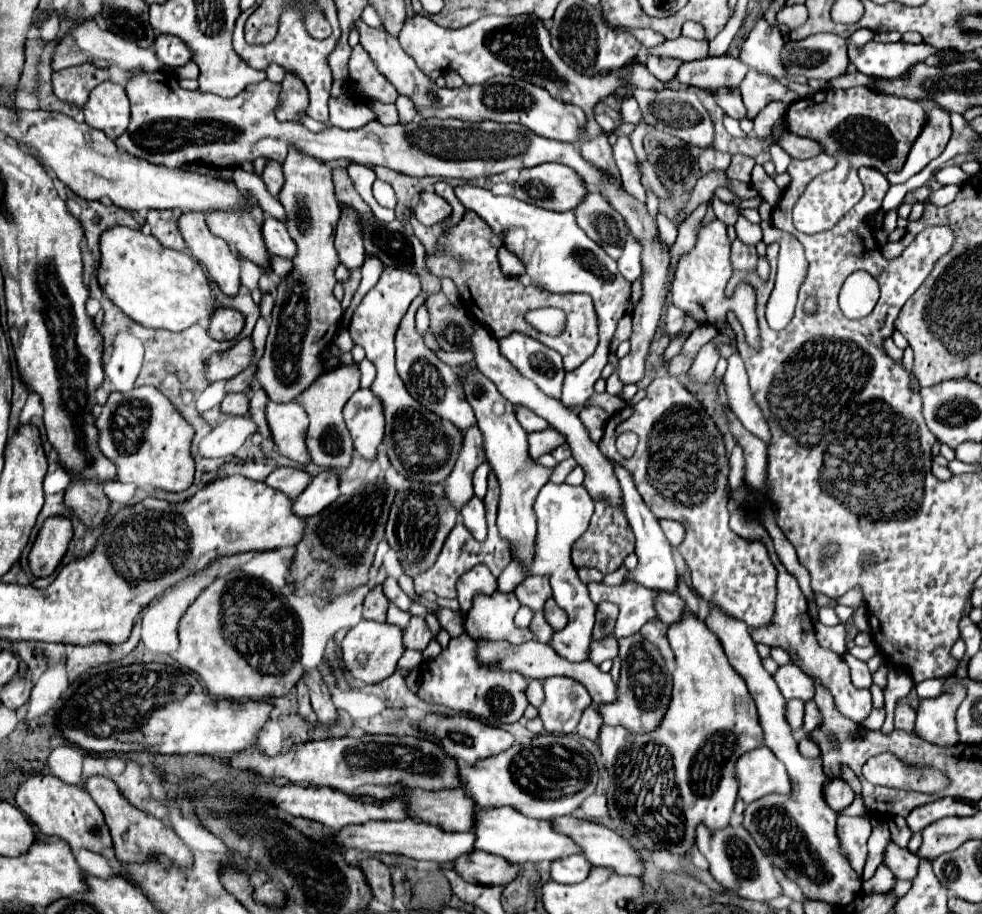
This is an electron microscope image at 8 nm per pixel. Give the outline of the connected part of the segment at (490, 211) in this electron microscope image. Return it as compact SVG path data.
M472 184L458 186L454 192L464 208L474 210L480 218L484 218L492 226L492 230L496 230L496 234L504 234L504 244L512 252L520 254L520 260L526 264L526 272L532 278L532 284L544 286L552 292L584 292L592 296L598 316L598 346L590 358L586 358L576 370L566 374L562 388L564 406L584 404L594 394L594 382L600 378L602 368L608 362L608 348L618 320L628 310L630 282L622 274L618 274L616 260L610 258L594 240L590 240L584 230L578 228L574 212L544 210L520 202L512 196L496 196L490 190Z

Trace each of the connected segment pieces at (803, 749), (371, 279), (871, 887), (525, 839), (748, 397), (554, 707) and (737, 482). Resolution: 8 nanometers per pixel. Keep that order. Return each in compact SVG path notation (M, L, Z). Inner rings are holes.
M806 734L802 740L800 740L800 754L804 754L806 758L816 758L816 756L820 756L820 748L818 748L818 744Z
M368 258L364 262L364 266L362 266L362 282L360 282L360 286L358 286L356 294L354 294L354 300L352 300L354 304L352 306L360 304L360 300L364 298L364 294L378 282L382 270L384 270L384 264L378 258Z
M882 864L876 870L874 878L862 882L862 890L864 892L888 892L894 886L894 882L896 882L896 876L890 872L890 868L886 864Z
M476 808L474 810L474 834L476 850L484 850L496 856L502 856L508 862L516 864L526 864L526 862L552 862L556 858L564 858L570 854L578 854L580 848L570 840L564 838L562 834L556 834L546 820L534 820L534 818L524 818L520 812L512 808Z
M738 354L728 358L728 370L724 374L724 388L728 394L728 406L732 408L736 418L744 424L744 428L752 432L756 438L760 438L762 442L770 444L772 440L770 426L750 392L748 376L746 376L742 358Z
M552 676L544 680L546 700L540 706L540 718L548 732L572 734L578 726L582 712L592 704L588 690L566 676Z
M736 446L730 454L730 488L732 492L740 486L744 486L744 450L742 446Z

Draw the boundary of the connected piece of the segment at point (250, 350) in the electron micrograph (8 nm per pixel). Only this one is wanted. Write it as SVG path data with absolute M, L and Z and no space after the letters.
M248 336L248 338L240 340L236 346L232 346L230 350L214 354L208 362L206 378L210 382L230 380L250 366L252 356L254 356L254 344L252 344L252 338Z

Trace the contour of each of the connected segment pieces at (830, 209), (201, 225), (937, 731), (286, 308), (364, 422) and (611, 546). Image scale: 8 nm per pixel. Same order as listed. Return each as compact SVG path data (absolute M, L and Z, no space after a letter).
M828 88L824 92L818 92L808 98L800 98L798 102L790 104L786 110L784 122L790 132L816 140L824 148L826 154L836 158L836 167L814 178L794 206L794 226L804 234L816 234L816 232L824 232L836 226L836 222L840 222L862 200L864 188L858 177L860 167L870 166L870 168L880 170L882 174L888 174L904 166L908 150L912 142L916 140L916 134L920 134L924 126L924 110L918 102L912 102L906 98L882 96L866 88L848 88L848 90Z
M182 214L178 228L190 254L206 266L208 276L218 284L218 288L226 296L236 296L240 288L240 260L222 238L208 230L204 214Z
M956 684L936 700L922 700L916 718L920 738L938 746L956 746L960 742L956 730L956 710L964 698L966 688Z
M296 148L288 150L282 166L286 184L278 198L286 210L286 228L290 238L296 242L298 252L292 258L290 274L278 284L270 334L264 356L258 362L256 380L264 386L272 402L292 402L324 372L322 352L332 344L342 320L342 308L332 294L336 284L334 270L340 264L334 248L340 202L334 196L332 170L326 162L306 156Z
M358 390L348 400L344 408L344 418L352 434L356 452L370 462L376 460L386 426L380 398L372 390Z
M596 504L588 530L572 546L572 562L576 568L586 566L586 568L596 568L602 574L610 574L616 572L622 566L624 558L632 552L634 552L634 532L626 516L620 514L620 510L612 510L612 506Z

